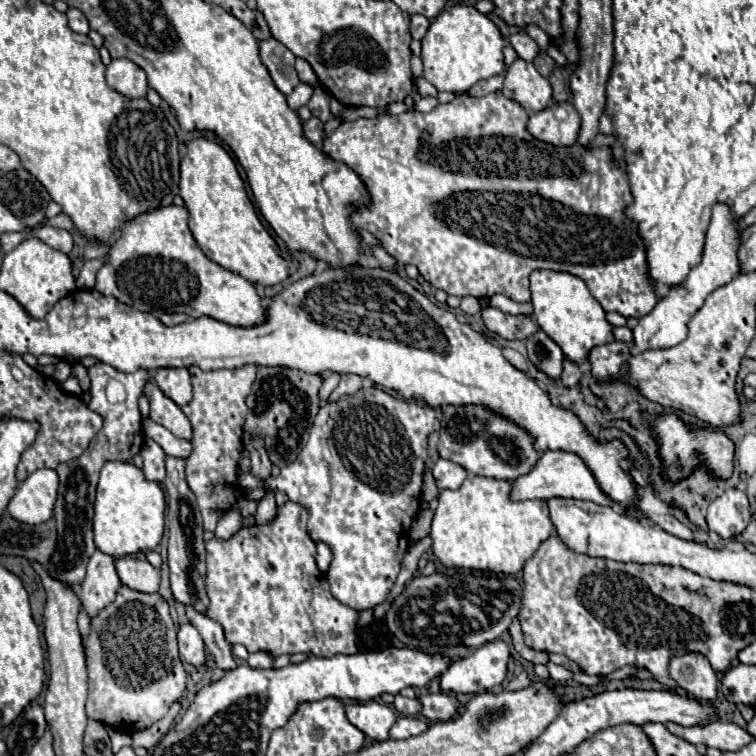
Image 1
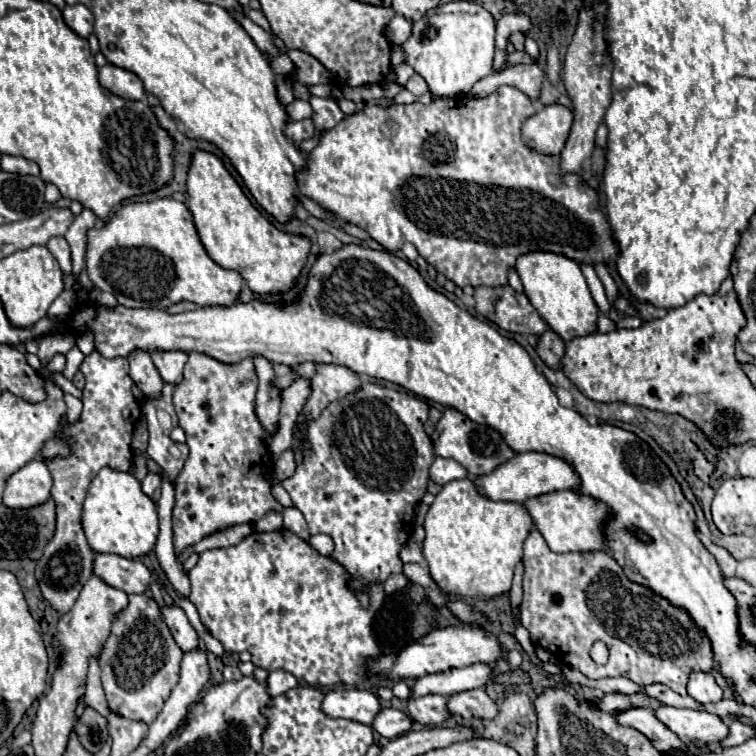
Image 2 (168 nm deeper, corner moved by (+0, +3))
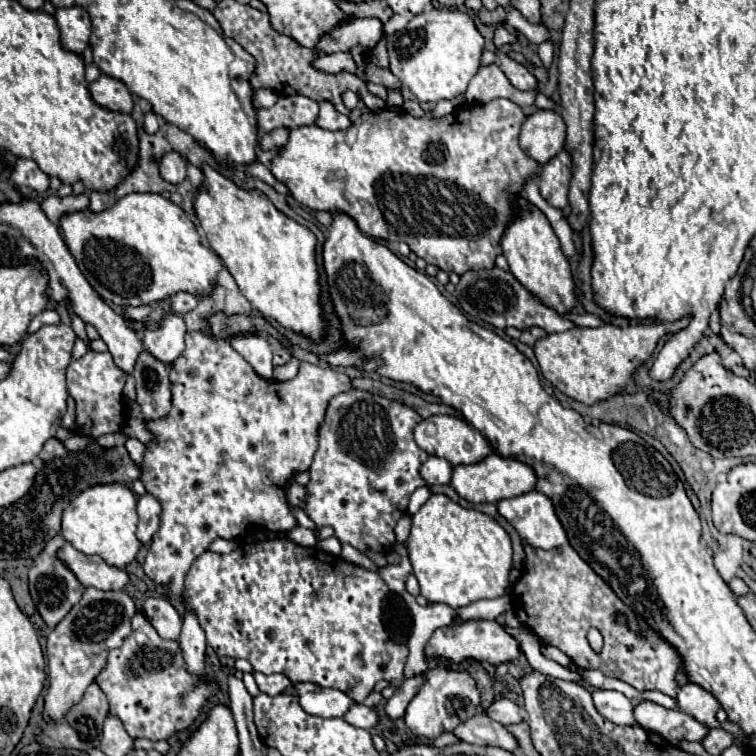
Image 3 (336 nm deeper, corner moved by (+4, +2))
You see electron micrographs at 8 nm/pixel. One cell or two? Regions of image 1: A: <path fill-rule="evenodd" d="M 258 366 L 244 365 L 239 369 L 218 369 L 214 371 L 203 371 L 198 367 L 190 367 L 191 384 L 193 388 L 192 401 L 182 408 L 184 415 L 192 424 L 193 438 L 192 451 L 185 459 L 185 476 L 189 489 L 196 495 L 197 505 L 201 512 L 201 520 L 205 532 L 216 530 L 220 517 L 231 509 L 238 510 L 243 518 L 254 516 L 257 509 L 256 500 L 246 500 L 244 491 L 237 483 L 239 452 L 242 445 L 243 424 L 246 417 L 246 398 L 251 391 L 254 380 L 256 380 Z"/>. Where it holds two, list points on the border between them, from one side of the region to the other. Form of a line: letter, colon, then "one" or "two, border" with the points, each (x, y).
A: one

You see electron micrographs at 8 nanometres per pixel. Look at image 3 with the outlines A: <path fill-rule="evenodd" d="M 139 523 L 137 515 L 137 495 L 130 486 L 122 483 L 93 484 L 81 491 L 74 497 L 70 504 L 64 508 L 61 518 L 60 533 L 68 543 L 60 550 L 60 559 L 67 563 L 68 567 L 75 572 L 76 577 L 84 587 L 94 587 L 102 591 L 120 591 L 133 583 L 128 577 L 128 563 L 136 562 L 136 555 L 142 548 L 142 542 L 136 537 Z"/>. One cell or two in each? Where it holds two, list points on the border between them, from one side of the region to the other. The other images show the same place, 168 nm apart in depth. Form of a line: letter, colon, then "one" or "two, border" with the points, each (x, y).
A: two, border (68, 543), (81, 552), (98, 554), (108, 563), (125, 568)

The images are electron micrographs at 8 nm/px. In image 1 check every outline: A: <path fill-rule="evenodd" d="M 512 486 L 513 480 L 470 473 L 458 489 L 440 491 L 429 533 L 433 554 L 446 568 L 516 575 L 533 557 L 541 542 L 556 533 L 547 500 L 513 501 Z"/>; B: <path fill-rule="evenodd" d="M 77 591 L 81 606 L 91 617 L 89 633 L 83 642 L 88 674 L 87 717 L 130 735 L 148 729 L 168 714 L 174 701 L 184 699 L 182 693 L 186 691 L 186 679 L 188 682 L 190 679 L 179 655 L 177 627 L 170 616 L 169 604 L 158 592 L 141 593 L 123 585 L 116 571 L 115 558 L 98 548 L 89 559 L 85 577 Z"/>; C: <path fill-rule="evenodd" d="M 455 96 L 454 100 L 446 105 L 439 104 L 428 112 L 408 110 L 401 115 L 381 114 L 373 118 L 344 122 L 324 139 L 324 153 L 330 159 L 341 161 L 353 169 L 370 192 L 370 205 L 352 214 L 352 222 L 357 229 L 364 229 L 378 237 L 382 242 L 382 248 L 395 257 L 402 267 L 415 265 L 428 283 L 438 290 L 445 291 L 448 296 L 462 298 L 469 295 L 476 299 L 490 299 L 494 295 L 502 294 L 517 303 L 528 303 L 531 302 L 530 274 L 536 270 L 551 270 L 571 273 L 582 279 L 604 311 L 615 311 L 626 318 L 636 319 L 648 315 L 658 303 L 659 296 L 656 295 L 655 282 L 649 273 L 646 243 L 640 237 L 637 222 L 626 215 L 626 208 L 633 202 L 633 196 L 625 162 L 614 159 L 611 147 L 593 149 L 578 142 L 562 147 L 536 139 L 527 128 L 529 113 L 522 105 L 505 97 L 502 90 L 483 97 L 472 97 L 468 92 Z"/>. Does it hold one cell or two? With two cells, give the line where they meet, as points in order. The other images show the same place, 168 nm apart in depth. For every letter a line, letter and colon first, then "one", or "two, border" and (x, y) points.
A: one
B: two, border (122, 585), (115, 593), (114, 599), (91, 618)
C: one

